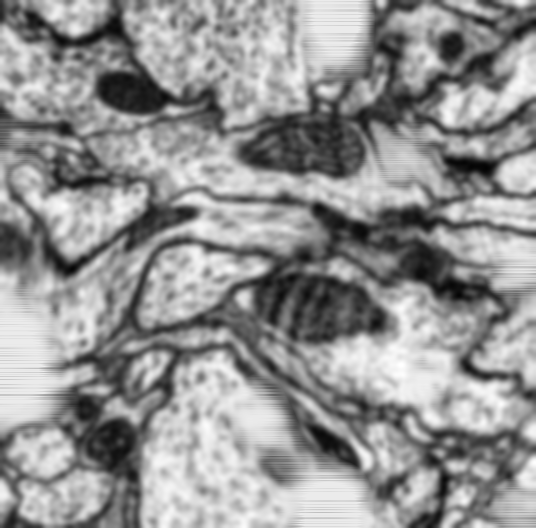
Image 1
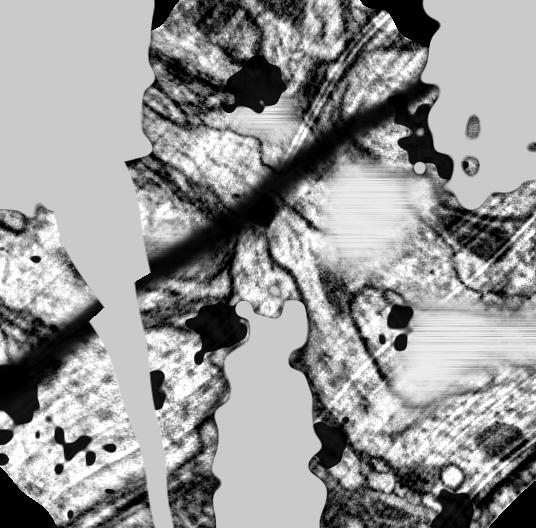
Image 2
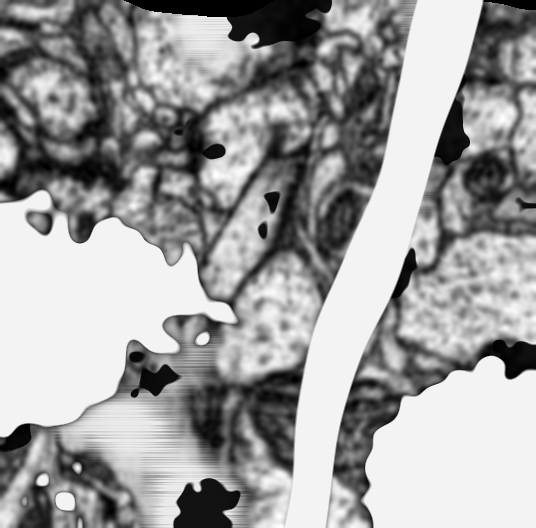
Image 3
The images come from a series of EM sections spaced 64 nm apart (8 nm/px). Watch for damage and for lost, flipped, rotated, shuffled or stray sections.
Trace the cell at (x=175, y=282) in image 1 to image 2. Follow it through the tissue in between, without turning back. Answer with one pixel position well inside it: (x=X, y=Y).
(x=264, y=308)

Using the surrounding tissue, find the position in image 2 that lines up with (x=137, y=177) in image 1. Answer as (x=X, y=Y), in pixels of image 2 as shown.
(x=392, y=286)

